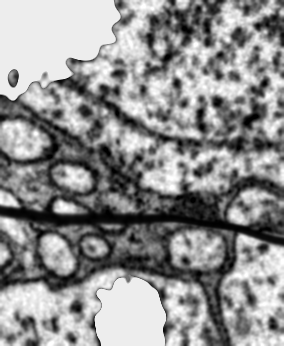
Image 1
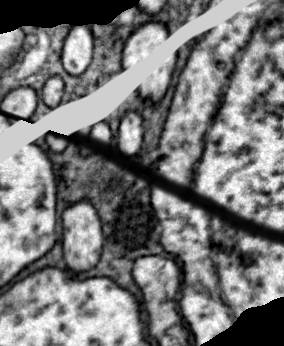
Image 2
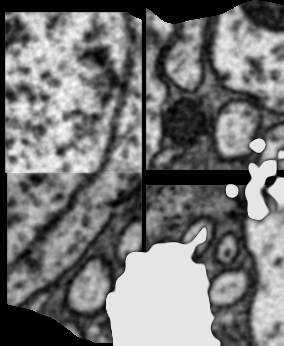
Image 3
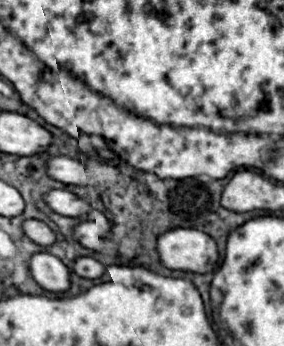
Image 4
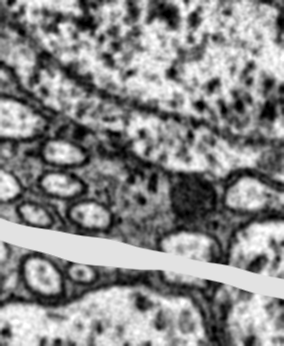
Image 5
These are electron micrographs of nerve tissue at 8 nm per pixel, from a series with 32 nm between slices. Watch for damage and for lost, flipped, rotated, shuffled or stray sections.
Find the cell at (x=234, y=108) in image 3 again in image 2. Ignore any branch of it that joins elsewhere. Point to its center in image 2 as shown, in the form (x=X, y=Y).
(x=80, y=226)

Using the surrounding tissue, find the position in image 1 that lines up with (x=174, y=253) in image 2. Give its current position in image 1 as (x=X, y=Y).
(x=232, y=185)

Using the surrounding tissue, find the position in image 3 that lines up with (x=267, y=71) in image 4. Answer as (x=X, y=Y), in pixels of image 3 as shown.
(x=67, y=47)

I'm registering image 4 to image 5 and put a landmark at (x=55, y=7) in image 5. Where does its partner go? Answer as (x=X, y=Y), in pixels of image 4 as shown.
(x=51, y=5)

